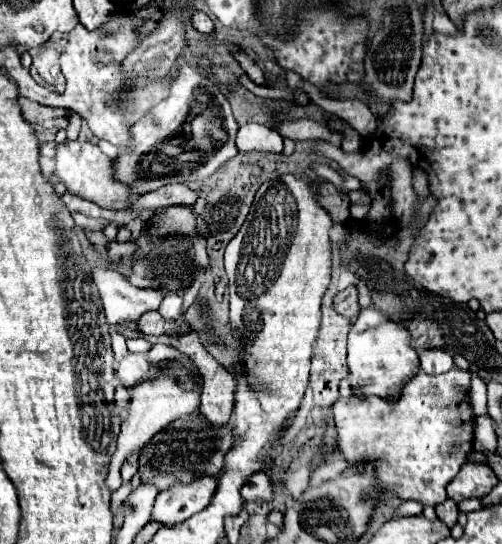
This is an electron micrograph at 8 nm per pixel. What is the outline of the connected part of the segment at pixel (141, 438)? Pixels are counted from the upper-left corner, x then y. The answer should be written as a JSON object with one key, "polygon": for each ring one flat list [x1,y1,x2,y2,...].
{"polygon":[[161,376,157,380,145,382,145,384,137,384,135,388,129,390,131,392,131,406,129,406,129,416,121,426,121,434,117,440,117,450,111,458,111,468,109,468,109,476,107,476,107,486,111,492,115,492,121,486,121,466,125,462,125,458,141,448,143,444,147,444,159,430,167,428,173,420,177,420,179,416,187,416,187,414,195,414,199,408,199,396,201,396,201,388,197,386,191,392,185,392,179,388,179,384,169,378,169,376]]}

